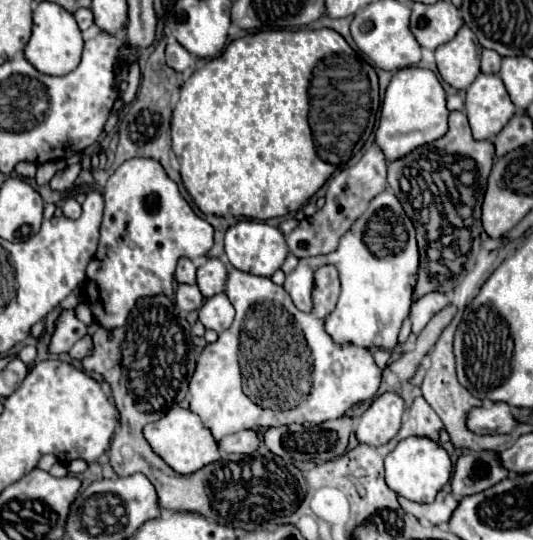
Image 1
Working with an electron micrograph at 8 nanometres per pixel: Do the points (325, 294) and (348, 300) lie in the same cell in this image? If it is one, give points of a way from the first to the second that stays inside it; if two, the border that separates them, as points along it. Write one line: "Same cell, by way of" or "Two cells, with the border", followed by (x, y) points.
Two cells, with the border (337, 269), (340, 281), (340, 295), (338, 298), (337, 306), (334, 308), (333, 312), (330, 312), (329, 316), (326, 316), (325, 323)

